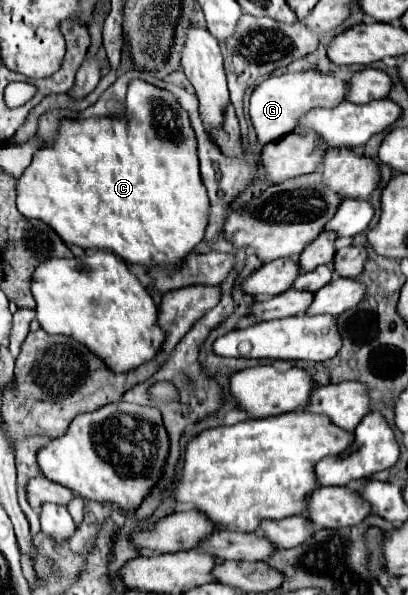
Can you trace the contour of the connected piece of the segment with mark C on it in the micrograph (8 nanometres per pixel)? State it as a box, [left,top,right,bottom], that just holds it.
[17,80,209,270]

